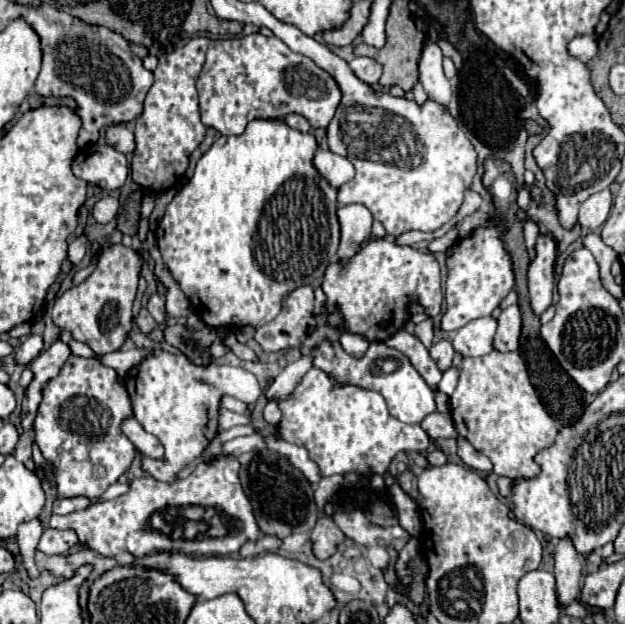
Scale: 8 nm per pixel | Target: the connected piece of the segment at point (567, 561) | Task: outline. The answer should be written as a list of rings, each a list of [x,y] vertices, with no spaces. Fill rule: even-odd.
[[[560,539],[554,551],[556,559],[556,593],[560,607],[568,607],[580,595],[580,581],[582,581],[582,563],[580,555],[574,551],[570,539]]]

